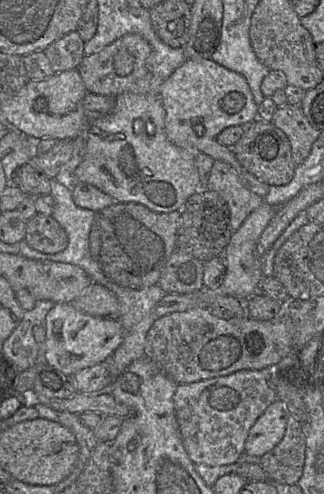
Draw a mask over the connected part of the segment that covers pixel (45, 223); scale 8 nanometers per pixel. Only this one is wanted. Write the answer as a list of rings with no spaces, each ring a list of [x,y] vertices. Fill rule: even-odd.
[[[37,213],[26,222],[25,241],[43,254],[57,254],[68,246],[68,236],[53,216]]]

